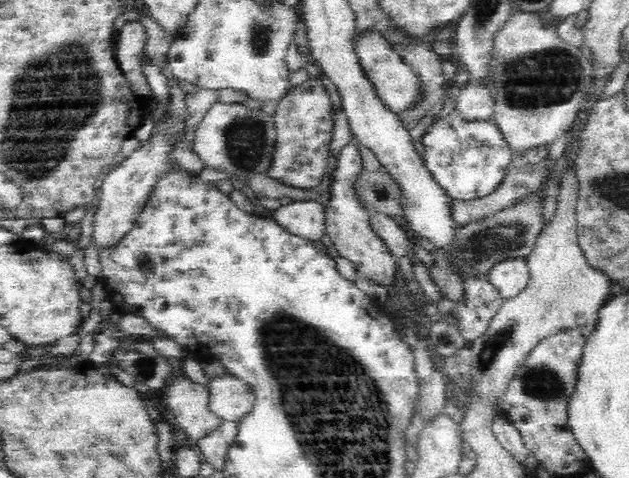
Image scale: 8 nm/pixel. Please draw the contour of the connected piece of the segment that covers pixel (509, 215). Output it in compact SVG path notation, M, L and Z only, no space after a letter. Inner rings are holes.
M528 199L520 205L508 205L502 212L496 212L485 220L463 224L455 232L455 239L446 248L438 248L434 253L436 267L429 270L432 279L441 289L443 297L449 300L451 307L464 299L464 284L461 279L466 273L474 273L484 279L491 267L505 259L525 258L530 255L538 239L542 221L542 205L534 199Z

